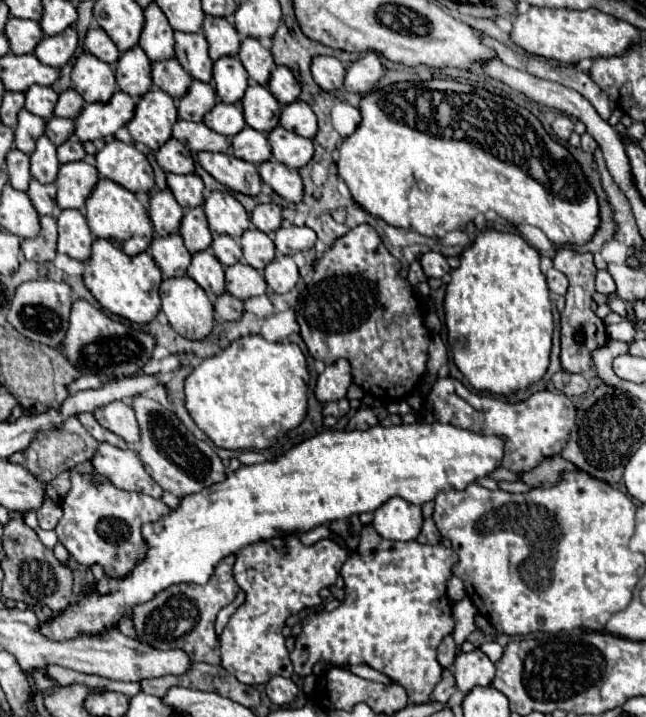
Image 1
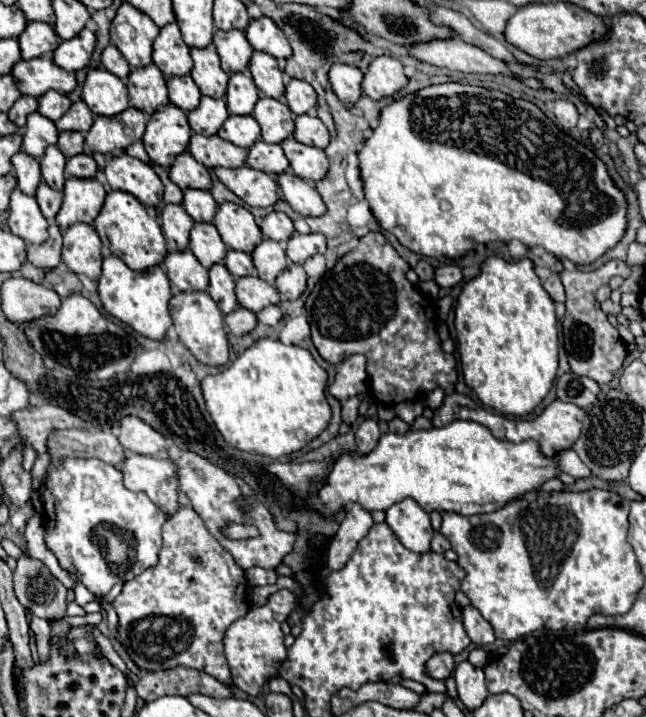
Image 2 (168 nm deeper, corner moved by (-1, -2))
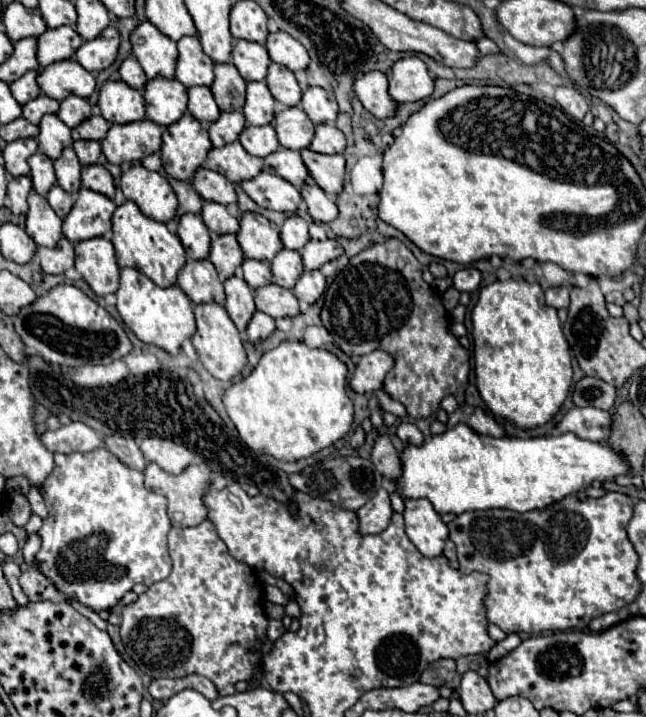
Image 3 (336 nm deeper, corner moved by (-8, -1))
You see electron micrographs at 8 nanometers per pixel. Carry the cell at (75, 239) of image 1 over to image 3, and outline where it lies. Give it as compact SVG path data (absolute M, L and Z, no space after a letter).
M89 238L75 244L75 268L99 296L115 292L119 286L119 266L113 244L103 238Z

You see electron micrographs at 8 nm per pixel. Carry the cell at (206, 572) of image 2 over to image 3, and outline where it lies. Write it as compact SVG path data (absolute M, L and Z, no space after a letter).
M203 520L189 528L171 528L169 556L173 560L171 574L157 584L151 584L139 594L137 602L127 604L121 612L121 640L125 654L149 678L183 678L201 674L217 686L221 696L233 694L235 684L239 680L249 680L253 666L259 662L259 656L251 652L251 646L265 640L267 616L263 612L261 582L247 564L237 562L227 552L227 546L217 536L211 520Z

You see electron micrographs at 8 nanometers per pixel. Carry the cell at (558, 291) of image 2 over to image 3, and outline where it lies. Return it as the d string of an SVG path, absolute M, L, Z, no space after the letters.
M551 286L545 290L545 302L553 308L569 306L569 288L567 286Z

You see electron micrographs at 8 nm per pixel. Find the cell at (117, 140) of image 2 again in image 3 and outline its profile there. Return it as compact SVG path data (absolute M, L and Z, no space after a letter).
M137 120L129 124L111 124L101 148L111 164L141 160L161 148L163 126L151 120Z

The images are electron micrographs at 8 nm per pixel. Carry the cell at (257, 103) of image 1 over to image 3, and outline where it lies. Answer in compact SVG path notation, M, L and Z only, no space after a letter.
M299 106L277 112L273 126L277 132L279 144L289 150L307 148L313 138L313 128L315 128L315 124L309 120L309 116L305 116L305 112L301 112Z

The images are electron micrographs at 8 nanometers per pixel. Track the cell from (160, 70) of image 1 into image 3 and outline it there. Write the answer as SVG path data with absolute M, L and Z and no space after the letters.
M193 86L193 88L187 90L187 96L189 96L189 106L187 108L197 120L201 120L205 124L217 120L221 110L217 108L217 104L213 100L213 94L207 86Z

